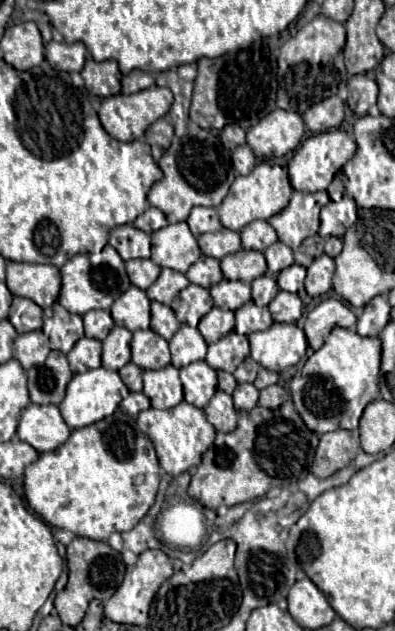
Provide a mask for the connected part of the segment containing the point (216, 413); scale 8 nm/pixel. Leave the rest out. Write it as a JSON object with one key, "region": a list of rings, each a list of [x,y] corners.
{"region":[[[217,390],[207,408],[203,408],[207,420],[215,426],[217,432],[231,432],[237,426],[237,412],[233,408],[233,398],[223,390]]]}

